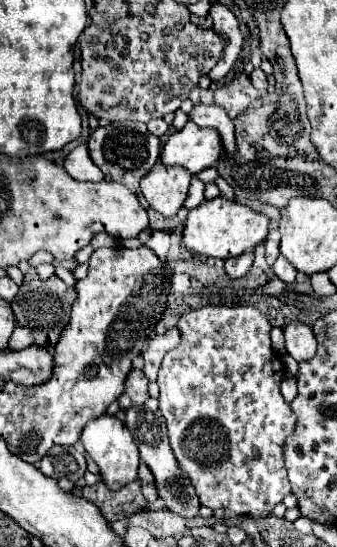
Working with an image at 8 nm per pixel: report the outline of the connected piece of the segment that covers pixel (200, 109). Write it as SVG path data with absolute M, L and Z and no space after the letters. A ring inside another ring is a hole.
M197 104L197 106L191 110L189 118L191 118L197 126L211 126L211 128L215 128L215 130L221 134L221 138L223 138L225 142L229 142L229 148L225 148L225 154L227 154L227 156L235 152L235 148L233 148L233 146L235 146L233 122L231 122L231 118L225 114L225 110L221 110L221 106L217 106L217 104L211 104L211 106Z

